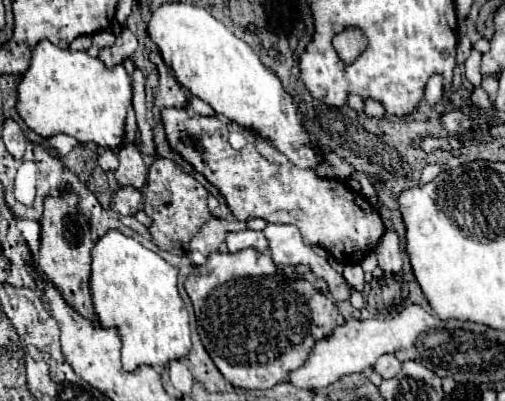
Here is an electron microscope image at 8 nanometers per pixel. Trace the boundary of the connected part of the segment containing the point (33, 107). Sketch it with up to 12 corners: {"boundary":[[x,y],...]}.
{"boundary":[[40,40],[16,112],[118,150],[132,78]]}

